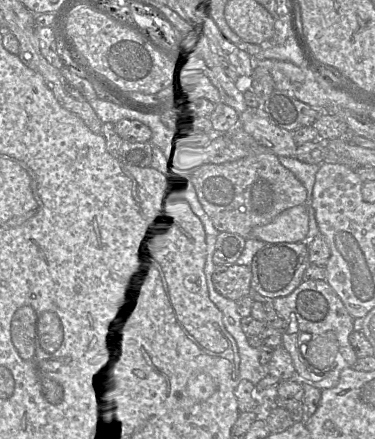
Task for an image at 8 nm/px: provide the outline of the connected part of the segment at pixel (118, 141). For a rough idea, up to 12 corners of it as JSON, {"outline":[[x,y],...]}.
{"outline":[[104,123],[107,151],[123,164],[154,167],[150,142],[120,137],[115,124]]}

